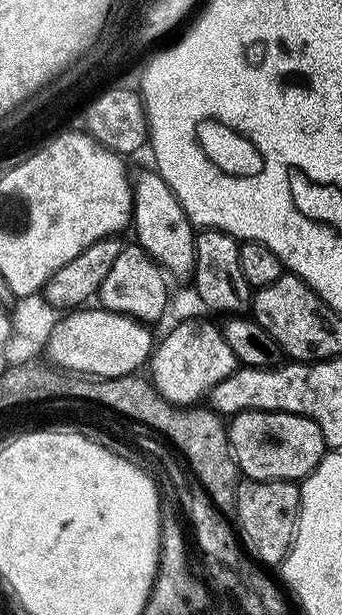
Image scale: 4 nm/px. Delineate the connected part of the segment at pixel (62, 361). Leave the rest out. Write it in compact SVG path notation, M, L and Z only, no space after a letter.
M103 307L92 308L73 310L57 320L45 347L47 358L63 370L98 375L102 379L135 374L153 354L156 339L150 329L127 314L114 313Z

